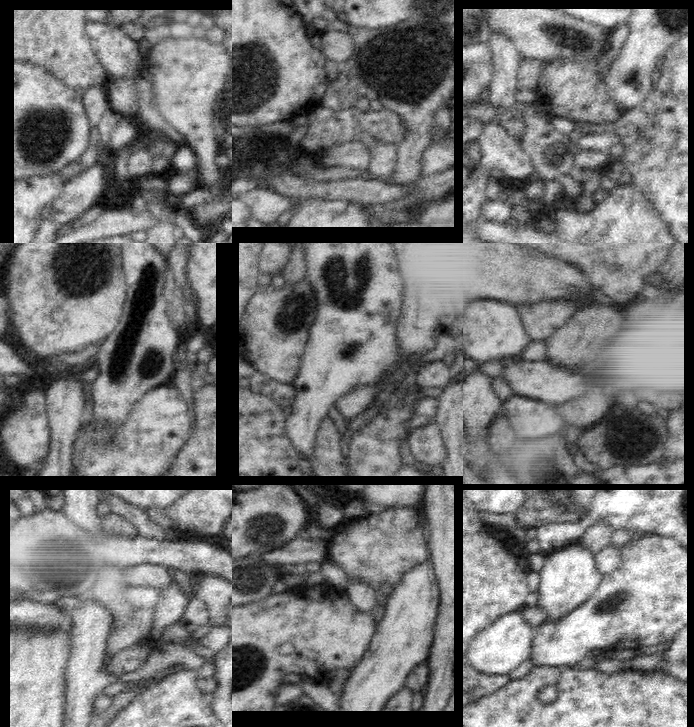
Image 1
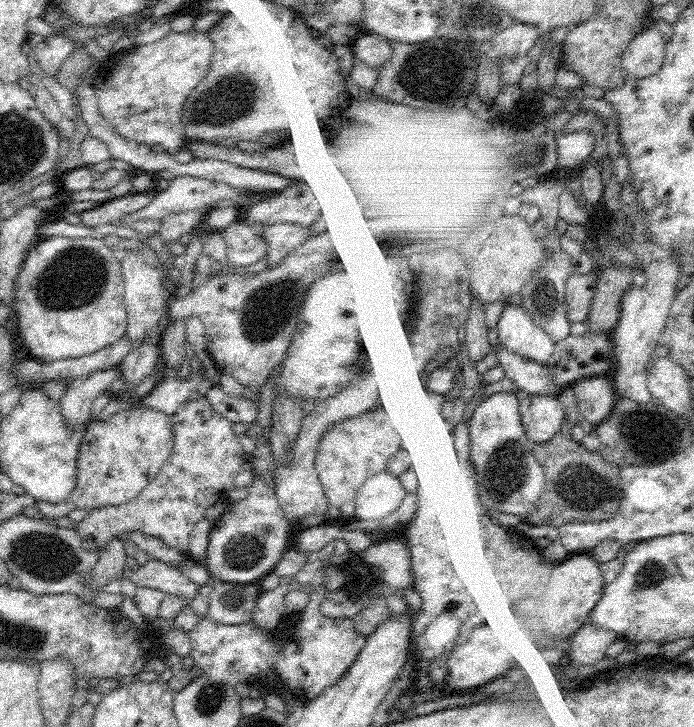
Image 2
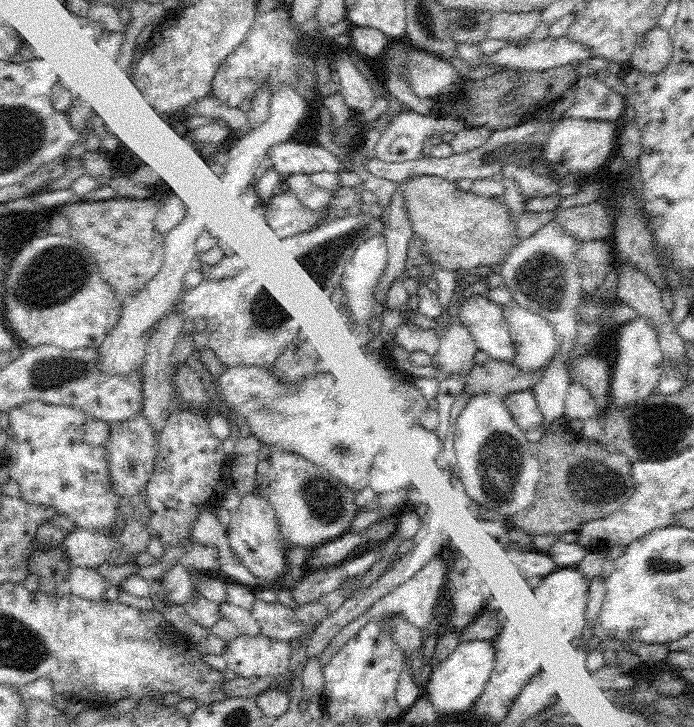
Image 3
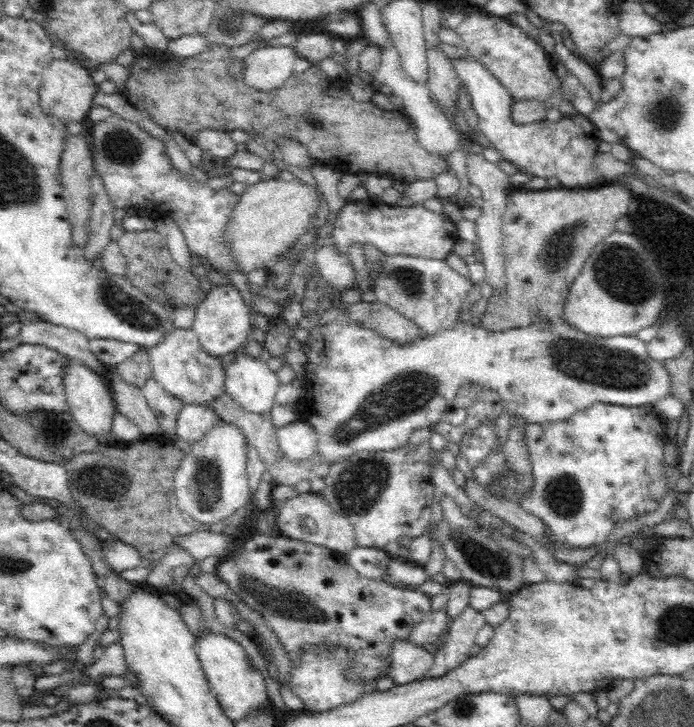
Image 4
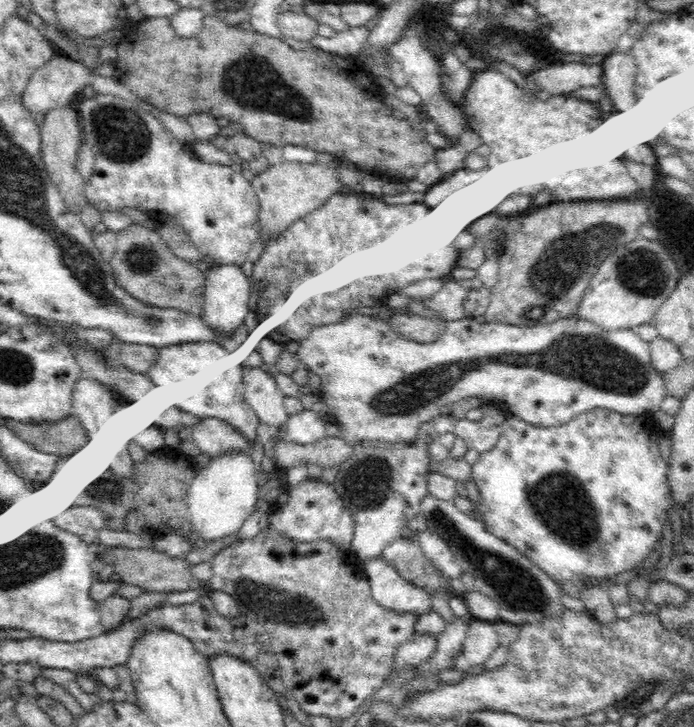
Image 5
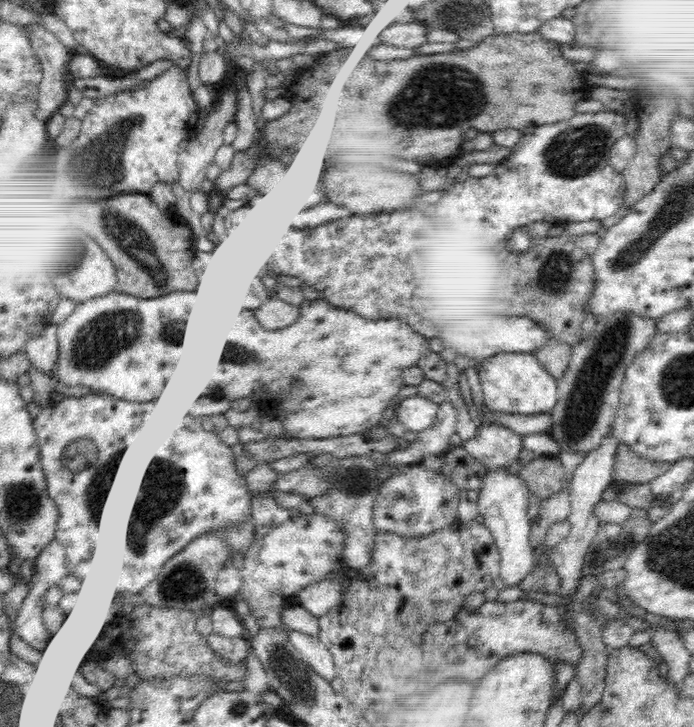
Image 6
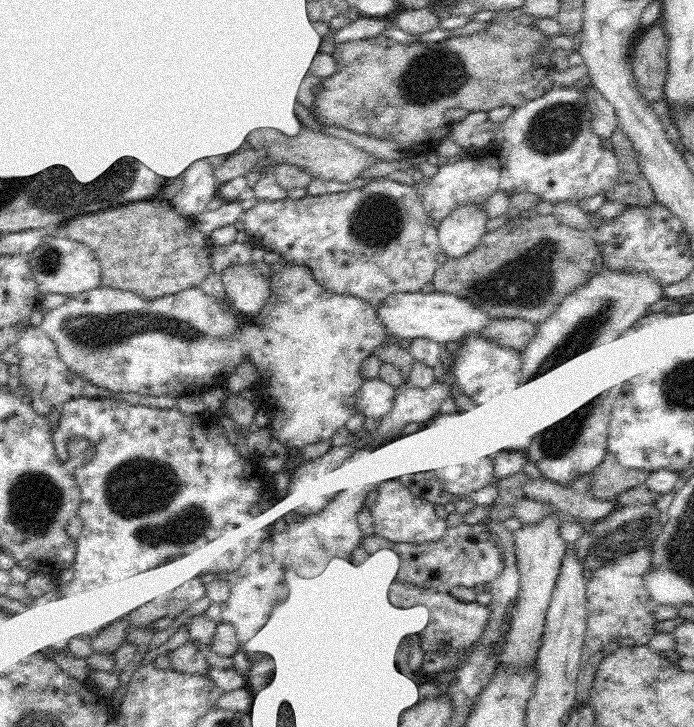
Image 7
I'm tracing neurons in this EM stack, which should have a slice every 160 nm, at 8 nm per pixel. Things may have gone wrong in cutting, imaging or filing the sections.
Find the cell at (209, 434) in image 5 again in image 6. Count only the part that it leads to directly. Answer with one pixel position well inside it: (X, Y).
(499, 446)

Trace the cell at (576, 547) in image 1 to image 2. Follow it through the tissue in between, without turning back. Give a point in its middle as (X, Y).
(575, 586)

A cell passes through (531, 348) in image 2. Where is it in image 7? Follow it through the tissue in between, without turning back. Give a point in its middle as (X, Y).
(491, 374)

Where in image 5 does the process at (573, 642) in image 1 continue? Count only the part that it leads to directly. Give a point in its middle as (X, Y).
(0, 563)

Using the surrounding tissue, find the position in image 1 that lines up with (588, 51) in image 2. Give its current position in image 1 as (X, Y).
(565, 72)

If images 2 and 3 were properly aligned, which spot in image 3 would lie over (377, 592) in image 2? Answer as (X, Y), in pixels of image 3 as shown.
(394, 592)

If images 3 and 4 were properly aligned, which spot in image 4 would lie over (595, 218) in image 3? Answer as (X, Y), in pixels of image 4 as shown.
(112, 237)

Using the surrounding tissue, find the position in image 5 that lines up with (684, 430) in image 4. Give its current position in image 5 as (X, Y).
(686, 441)

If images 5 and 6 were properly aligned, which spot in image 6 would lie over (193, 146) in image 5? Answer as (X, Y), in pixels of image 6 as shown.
(506, 163)

